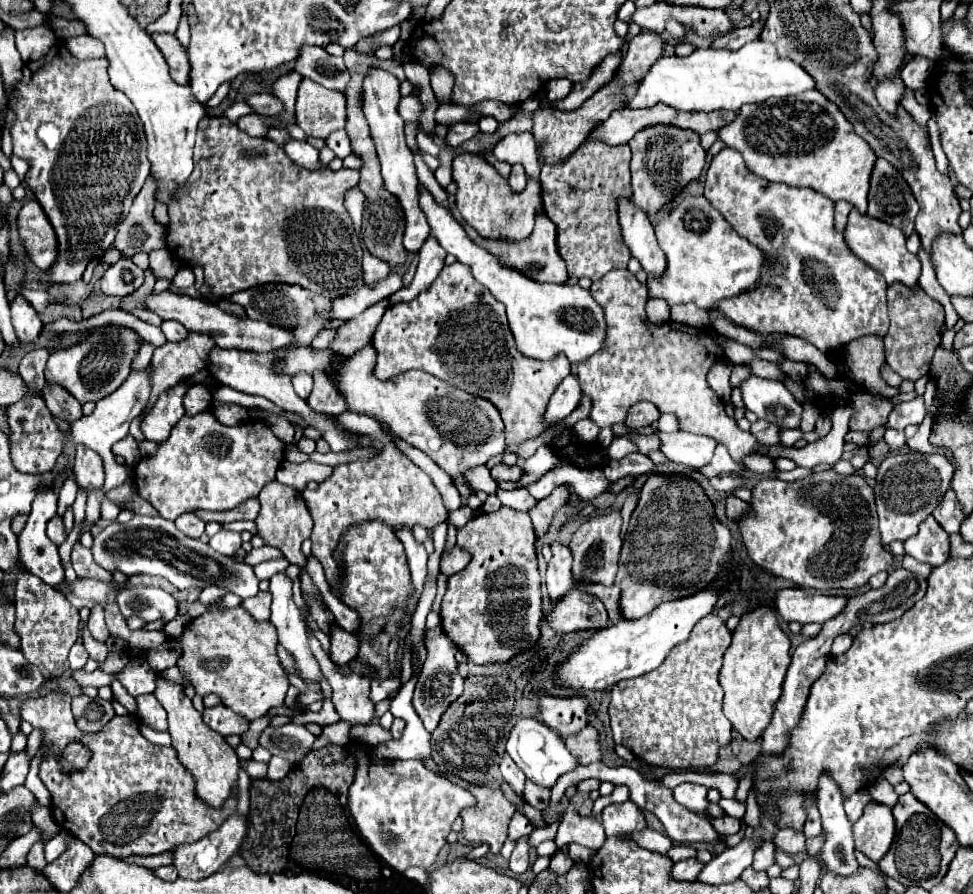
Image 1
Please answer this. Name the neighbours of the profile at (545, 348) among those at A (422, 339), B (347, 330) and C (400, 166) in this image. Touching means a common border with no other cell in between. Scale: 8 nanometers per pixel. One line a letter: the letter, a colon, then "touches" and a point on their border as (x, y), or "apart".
A: touches (507, 319)
B: apart
C: touches (423, 211)

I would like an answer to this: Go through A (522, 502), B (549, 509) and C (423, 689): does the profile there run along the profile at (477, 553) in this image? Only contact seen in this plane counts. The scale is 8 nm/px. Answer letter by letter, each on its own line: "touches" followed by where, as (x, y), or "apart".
A: touches (515, 509)
B: touches (532, 525)
C: touches (451, 639)

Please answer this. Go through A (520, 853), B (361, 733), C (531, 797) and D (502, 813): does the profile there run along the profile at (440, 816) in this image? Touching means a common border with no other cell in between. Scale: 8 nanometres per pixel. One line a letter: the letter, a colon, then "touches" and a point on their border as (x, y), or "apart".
A: apart
B: touches (363, 744)
C: apart
D: touches (466, 789)

